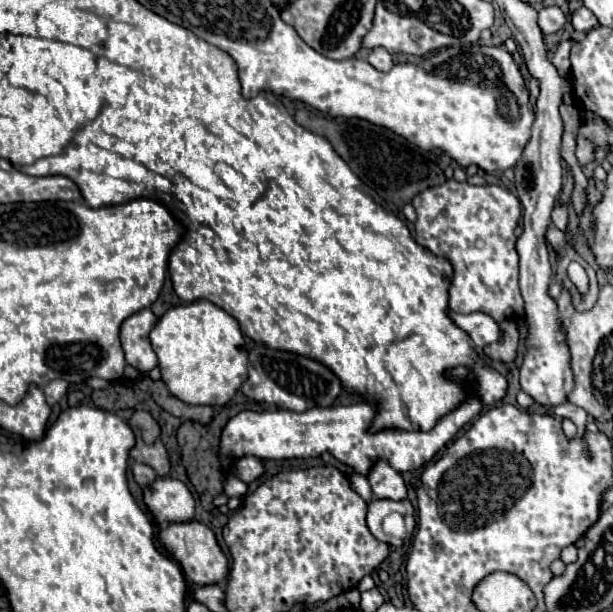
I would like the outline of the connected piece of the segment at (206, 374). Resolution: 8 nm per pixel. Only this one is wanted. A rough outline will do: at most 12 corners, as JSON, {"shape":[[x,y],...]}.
{"shape":[[206,299],[150,341],[188,405],[226,405],[248,377],[238,321]]}

